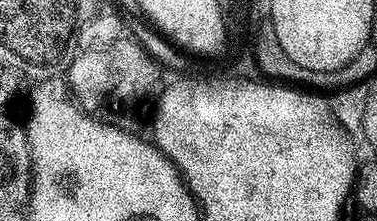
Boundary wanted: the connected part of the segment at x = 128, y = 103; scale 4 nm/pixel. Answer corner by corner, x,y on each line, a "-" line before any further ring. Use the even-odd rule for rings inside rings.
118,40
102,49
84,49
71,59
65,77
78,105
92,116
111,116
131,110
161,90
161,67
135,40

